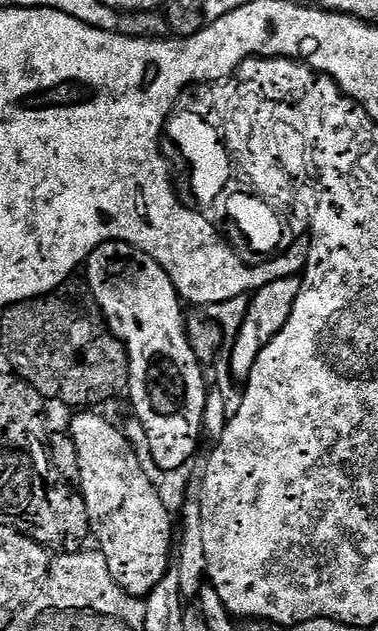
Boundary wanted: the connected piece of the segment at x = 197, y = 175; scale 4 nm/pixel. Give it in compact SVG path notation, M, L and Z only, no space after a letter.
M180 111L170 118L163 132L167 140L168 154L173 154L185 166L185 175L189 178L189 191L198 199L198 204L213 203L216 199L218 202L225 193L229 168L234 166L229 160L230 148L223 142L222 136L208 118L200 119L189 111Z

